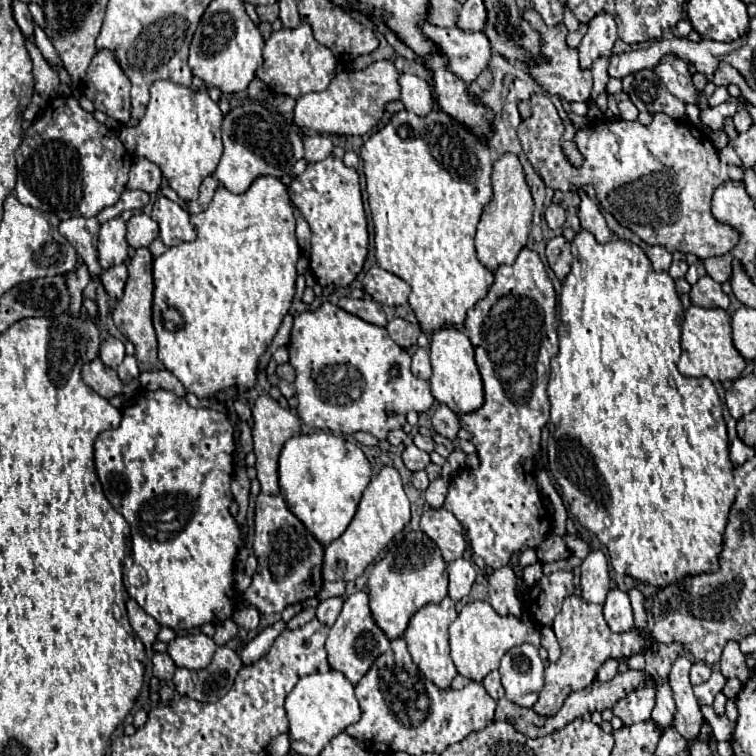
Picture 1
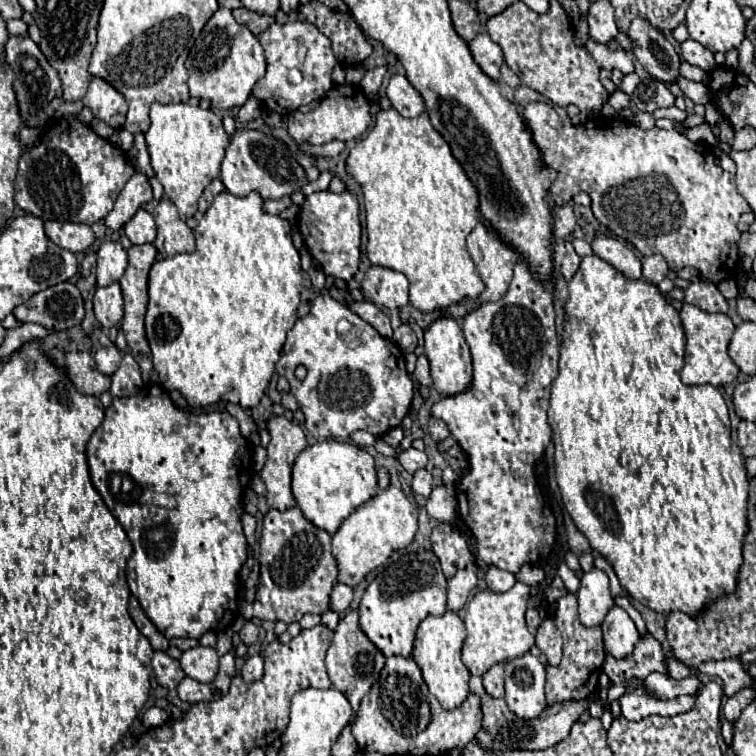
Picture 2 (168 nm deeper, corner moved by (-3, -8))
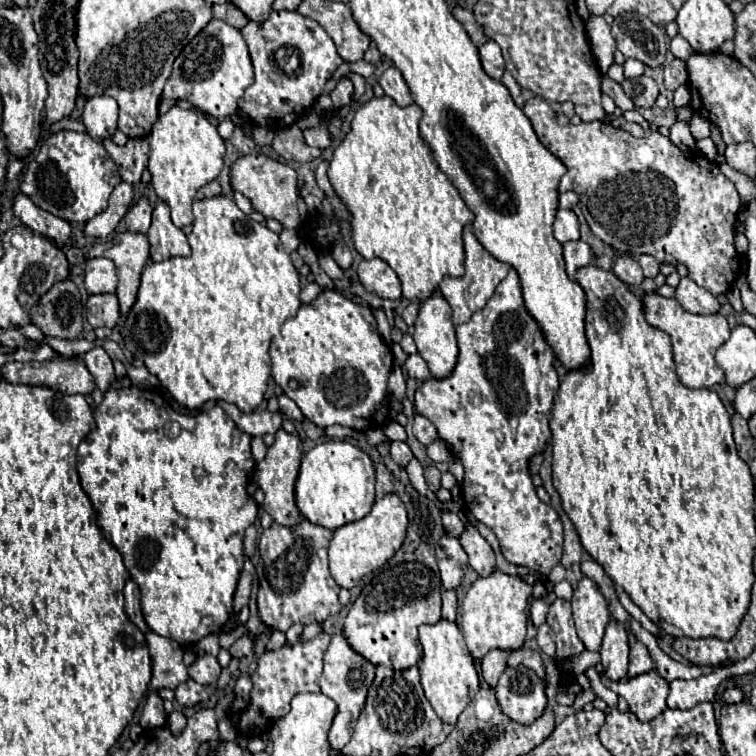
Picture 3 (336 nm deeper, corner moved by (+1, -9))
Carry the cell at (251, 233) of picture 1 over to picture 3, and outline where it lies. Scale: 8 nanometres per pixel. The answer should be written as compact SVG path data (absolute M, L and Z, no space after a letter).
M221 194L221 196L215 196L215 198L197 200L197 202L193 202L193 214L195 214L195 222L193 222L193 232L189 234L189 246L191 246L193 254L189 258L169 258L169 260L163 260L163 262L151 262L151 264L147 264L143 268L137 300L135 300L133 308L129 310L129 316L125 318L125 322L121 326L121 336L123 336L125 348L135 358L143 360L145 368L149 370L149 374L157 376L161 386L167 388L167 392L179 404L195 410L195 408L201 408L207 400L225 400L225 402L235 404L241 412L253 412L263 402L263 396L265 396L267 386L269 386L269 376L271 376L269 344L271 344L271 338L279 332L281 324L287 318L293 318L297 314L297 310L301 306L301 300L299 299L301 291L299 272L291 264L289 254L279 244L279 236L275 232L271 232L265 224L259 224L259 222L251 220L247 214L243 214L237 208L237 204L235 204L235 200L231 196L223 196Z

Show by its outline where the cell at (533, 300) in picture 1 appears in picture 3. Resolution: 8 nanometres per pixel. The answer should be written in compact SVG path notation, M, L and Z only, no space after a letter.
M513 268L497 286L487 306L475 312L469 322L457 326L457 344L459 358L453 372L447 378L425 380L415 390L415 410L435 424L439 438L445 440L449 450L463 462L465 506L477 520L487 524L497 534L507 562L549 574L549 570L561 560L563 524L553 506L539 500L531 482L529 458L543 452L547 440L551 438L549 420L559 388L559 376L553 368L553 350L523 304L519 276Z

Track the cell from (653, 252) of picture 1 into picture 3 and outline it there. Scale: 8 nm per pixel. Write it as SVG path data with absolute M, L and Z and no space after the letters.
M639 256L639 266L647 278L655 278L659 274L659 262L653 256Z

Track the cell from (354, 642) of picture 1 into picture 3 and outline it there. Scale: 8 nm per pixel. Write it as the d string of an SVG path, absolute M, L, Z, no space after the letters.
M335 634L325 652L325 666L323 666L323 674L319 678L321 692L325 696L333 698L337 704L337 714L335 714L333 726L329 730L329 744L333 750L339 752L349 742L353 726L357 724L357 716L361 714L361 708L365 706L367 690L369 690L373 678L375 678L375 666L371 662L367 662L363 656L359 656L355 650L351 650L351 646L343 638L343 634Z

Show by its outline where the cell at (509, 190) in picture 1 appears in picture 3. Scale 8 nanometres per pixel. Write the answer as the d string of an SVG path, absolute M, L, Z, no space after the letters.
M471 224L465 226L463 230L463 244L465 244L465 274L459 276L459 278L451 278L451 280L443 280L439 284L439 290L441 294L445 296L445 300L451 304L451 310L453 310L453 324L459 326L463 322L467 322L477 310L481 310L487 300L493 296L497 284L507 276L509 272L509 266L499 262L495 256L491 256L483 246L481 242L475 238L473 230L471 230Z

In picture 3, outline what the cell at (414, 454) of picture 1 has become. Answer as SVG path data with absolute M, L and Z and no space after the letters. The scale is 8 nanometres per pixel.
M391 442L391 450L389 450L391 458L395 464L399 466L407 466L409 460L413 458L413 452L409 450L409 446L405 442Z

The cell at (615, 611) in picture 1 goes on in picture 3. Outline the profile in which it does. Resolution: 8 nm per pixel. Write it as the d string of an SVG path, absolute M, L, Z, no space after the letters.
M611 620L607 624L603 646L601 646L601 664L603 664L605 676L613 682L619 682L627 676L629 634L617 620Z

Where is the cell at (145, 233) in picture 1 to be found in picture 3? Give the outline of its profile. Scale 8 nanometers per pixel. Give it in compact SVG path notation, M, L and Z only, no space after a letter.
M143 196L139 202L135 202L129 212L125 214L125 224L127 224L127 230L129 232L141 232L145 234L149 230L149 224L151 224L151 204L149 200Z

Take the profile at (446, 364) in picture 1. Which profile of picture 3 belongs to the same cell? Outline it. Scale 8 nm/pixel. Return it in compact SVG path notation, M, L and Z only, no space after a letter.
M435 292L433 296L429 296L429 300L425 300L421 304L419 316L415 322L413 340L415 340L415 346L421 354L421 358L427 362L431 374L437 378L449 376L449 372L457 364L457 338L455 338L455 326L451 322L451 308L449 308L447 300L441 296L441 292Z

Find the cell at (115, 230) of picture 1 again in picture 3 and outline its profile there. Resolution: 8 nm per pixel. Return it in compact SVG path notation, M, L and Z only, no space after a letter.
M91 258L85 266L85 290L87 294L113 294L117 288L115 264L107 258Z

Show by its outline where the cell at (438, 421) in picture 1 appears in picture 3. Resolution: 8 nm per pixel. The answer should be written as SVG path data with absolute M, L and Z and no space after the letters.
M415 416L415 422L413 422L413 434L415 434L415 438L421 442L421 444L425 444L425 446L429 446L431 442L435 442L437 440L437 430L435 430L435 426L425 418L425 416Z

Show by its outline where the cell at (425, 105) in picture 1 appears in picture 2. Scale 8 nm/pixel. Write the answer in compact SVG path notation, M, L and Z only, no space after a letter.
M393 75L385 89L393 109L397 109L403 117L417 117L425 111L425 101L415 91L415 87L407 81L407 77Z

